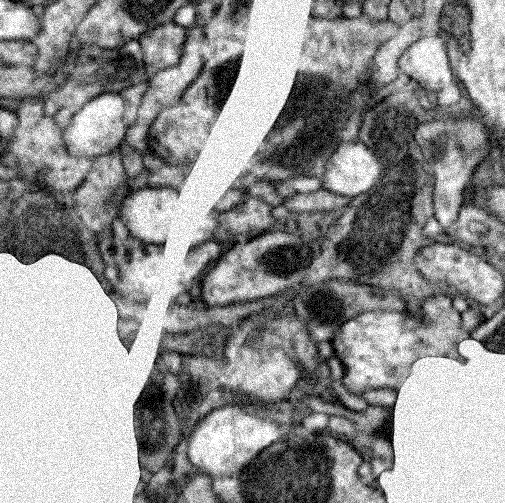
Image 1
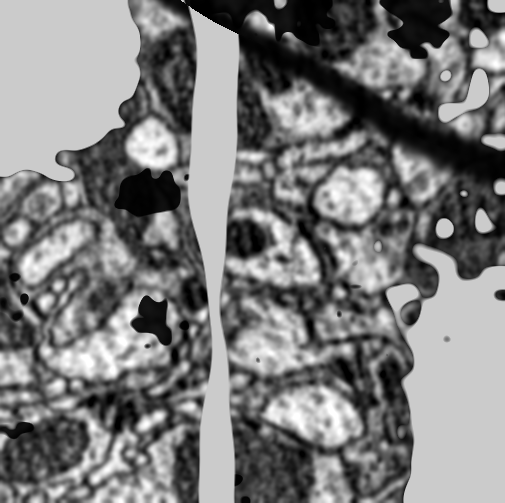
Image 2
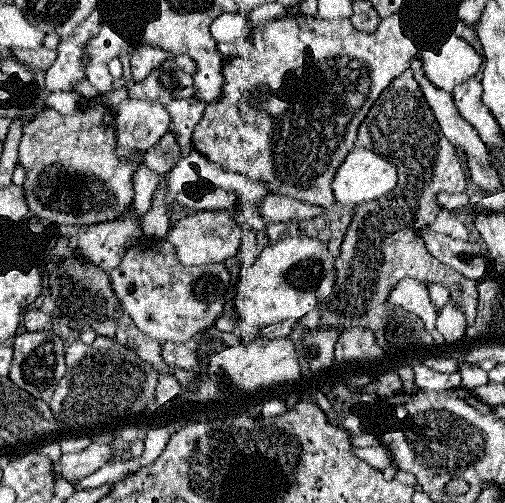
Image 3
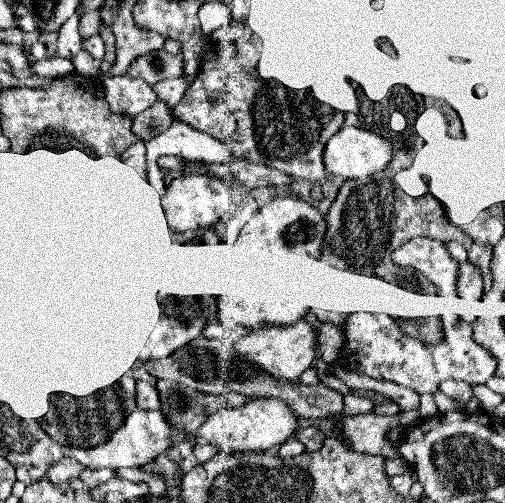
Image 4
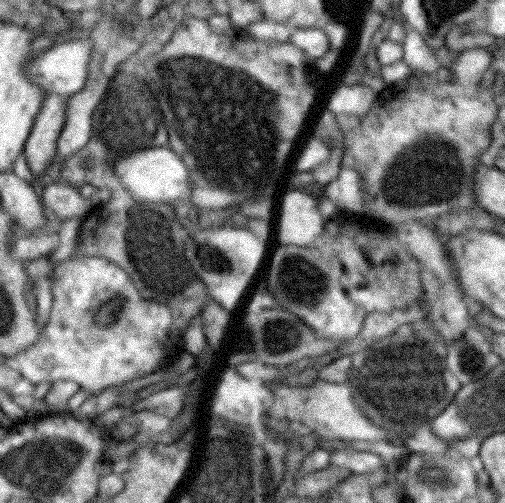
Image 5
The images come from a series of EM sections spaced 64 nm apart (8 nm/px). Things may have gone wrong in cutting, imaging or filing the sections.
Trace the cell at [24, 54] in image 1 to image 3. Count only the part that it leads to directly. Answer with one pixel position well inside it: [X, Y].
[38, 60]

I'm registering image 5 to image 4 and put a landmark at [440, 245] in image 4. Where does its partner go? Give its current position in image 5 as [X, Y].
[81, 263]

